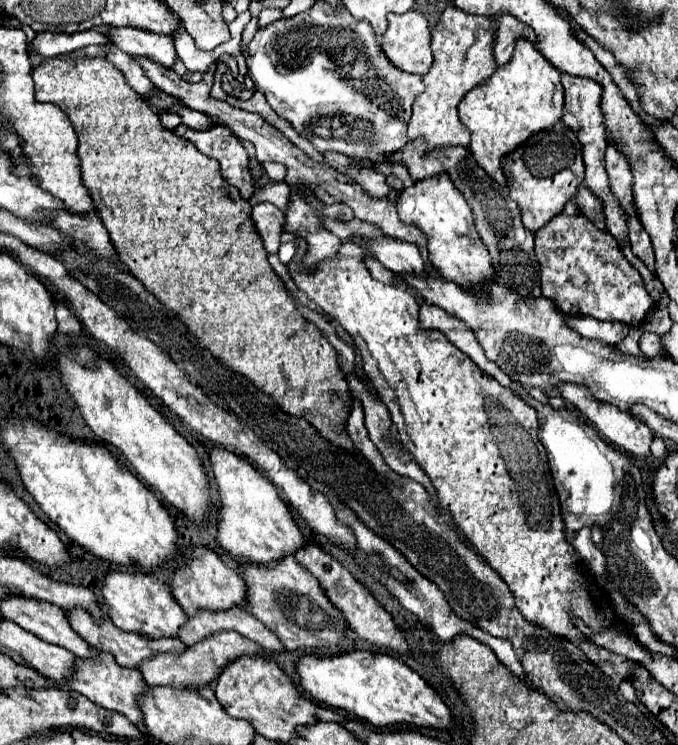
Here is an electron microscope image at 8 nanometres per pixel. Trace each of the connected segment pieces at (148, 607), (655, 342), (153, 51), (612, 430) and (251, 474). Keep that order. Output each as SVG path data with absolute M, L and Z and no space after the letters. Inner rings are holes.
M111 572L103 582L103 598L107 616L123 632L135 632L151 640L177 638L183 624L187 624L187 616L173 598L171 588L149 574Z
M643 332L639 338L639 348L645 356L655 356L661 358L661 344L659 344L659 336L651 334L651 332Z
M105 26L103 34L109 38L111 44L121 48L123 52L131 56L153 56L167 68L171 68L177 58L173 40L163 34L139 28L115 28L115 26Z
M559 384L557 388L565 400L573 402L587 418L589 418L589 424L597 428L597 432L601 436L605 436L607 440L611 440L617 448L625 450L627 454L633 454L633 456L649 456L649 446L653 442L653 432L651 428L647 428L647 424L643 424L641 420L635 420L631 418L627 412L619 412L619 408L611 408L611 404L603 404L603 402L597 402L591 392L583 386L575 386L575 384Z
M215 448L209 450L209 456L221 500L221 522L217 540L231 556L251 564L271 564L307 546L303 534L293 522L289 508L279 498L275 486L267 478L263 478L261 472L257 472L247 460L229 450Z

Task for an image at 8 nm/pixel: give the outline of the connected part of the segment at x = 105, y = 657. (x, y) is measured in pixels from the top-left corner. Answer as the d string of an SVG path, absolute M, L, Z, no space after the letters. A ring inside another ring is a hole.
M97 652L97 654L99 654L99 658L95 658L95 660L77 658L77 664L75 664L77 672L73 674L73 678L69 682L69 688L77 690L79 694L87 696L91 702L95 702L95 704L99 704L99 706L103 706L107 710L121 712L135 726L139 722L143 724L145 720L143 720L143 712L139 708L139 696L143 696L143 692L147 694L149 686L145 684L141 672L115 664L111 654L105 654L105 652Z

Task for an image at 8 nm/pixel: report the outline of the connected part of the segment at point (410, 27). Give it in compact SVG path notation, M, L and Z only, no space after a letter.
M421 12L387 16L387 32L383 34L383 52L401 70L411 74L427 74L433 64L431 32Z

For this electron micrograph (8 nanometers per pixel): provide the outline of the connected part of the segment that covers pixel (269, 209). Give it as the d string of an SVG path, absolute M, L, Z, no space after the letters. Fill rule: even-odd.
M263 202L251 208L251 220L263 240L265 250L275 254L279 248L279 236L283 232L283 222L285 222L283 212L277 206Z

